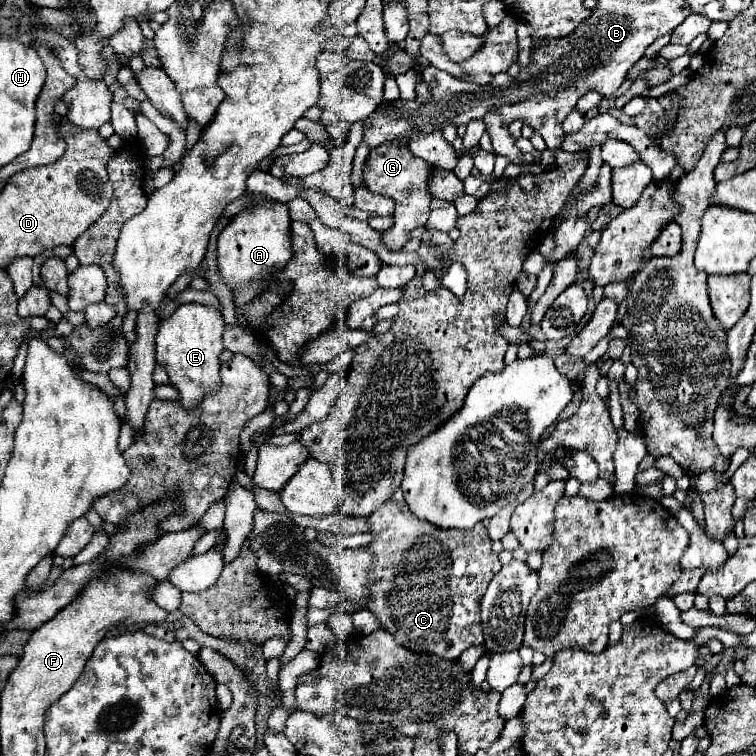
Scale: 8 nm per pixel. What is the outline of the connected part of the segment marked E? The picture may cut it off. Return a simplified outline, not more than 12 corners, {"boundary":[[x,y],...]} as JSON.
{"boundary":[[184,303],[160,323],[156,363],[184,409],[220,385],[224,319]]}

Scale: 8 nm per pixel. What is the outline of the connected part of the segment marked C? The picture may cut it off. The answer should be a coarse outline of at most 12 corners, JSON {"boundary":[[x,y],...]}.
{"boundary":[[406,501],[364,517],[364,609],[410,651],[484,645],[502,567],[486,527],[436,529]]}

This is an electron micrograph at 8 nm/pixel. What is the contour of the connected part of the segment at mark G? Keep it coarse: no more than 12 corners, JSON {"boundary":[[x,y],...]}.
{"boundary":[[400,141],[372,149],[364,183],[396,201],[382,233],[400,251],[430,215],[432,165]]}

